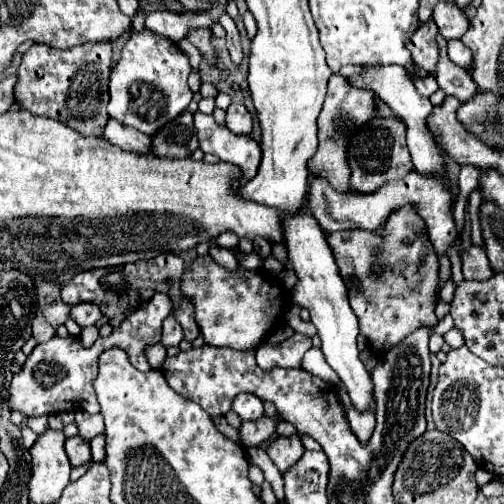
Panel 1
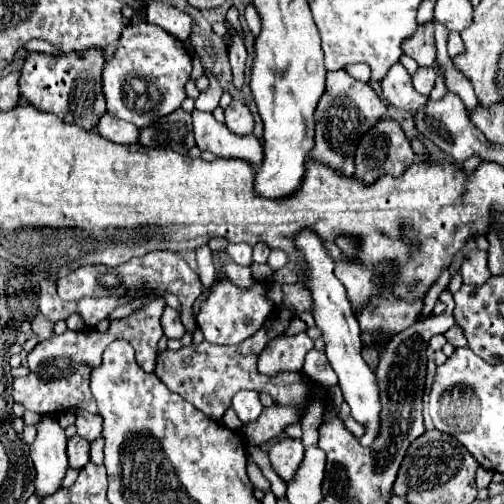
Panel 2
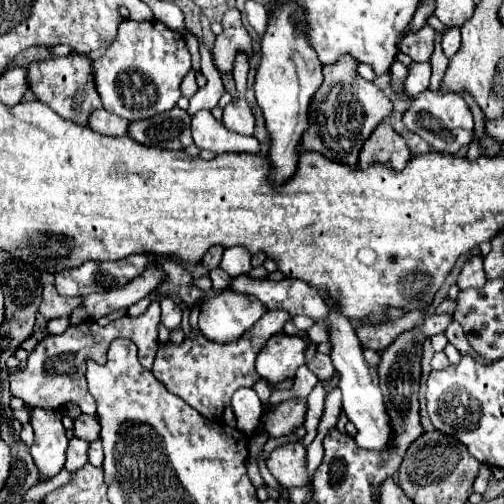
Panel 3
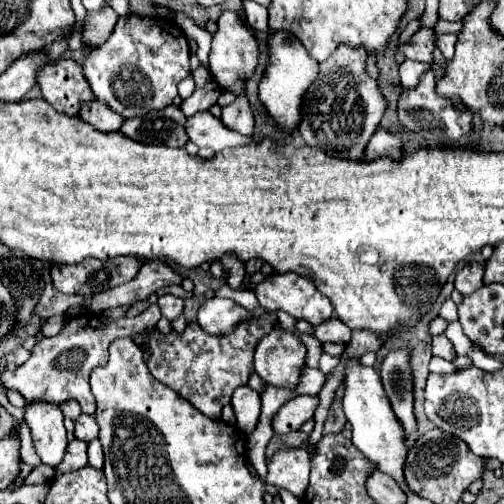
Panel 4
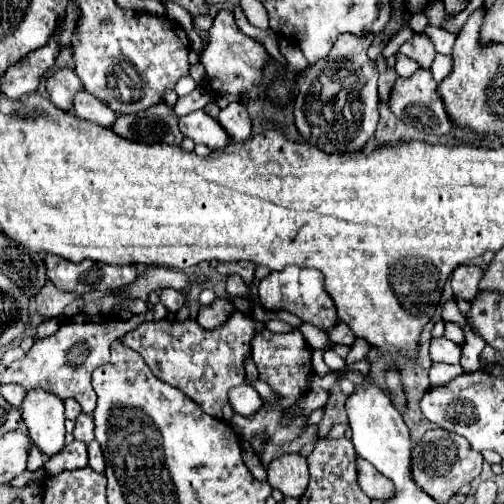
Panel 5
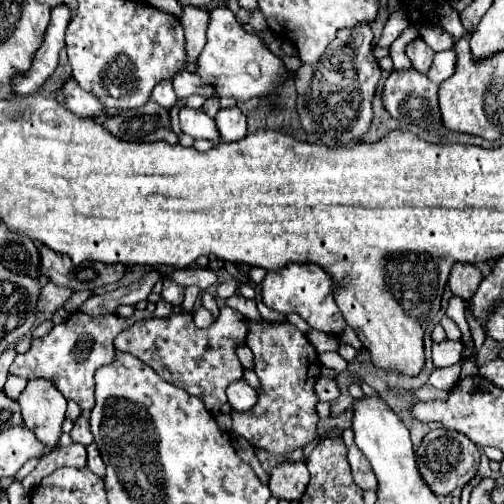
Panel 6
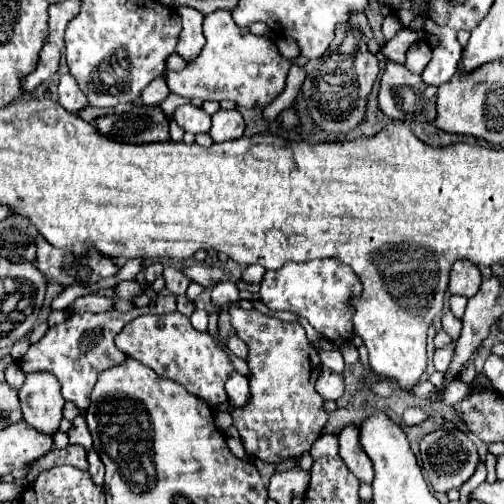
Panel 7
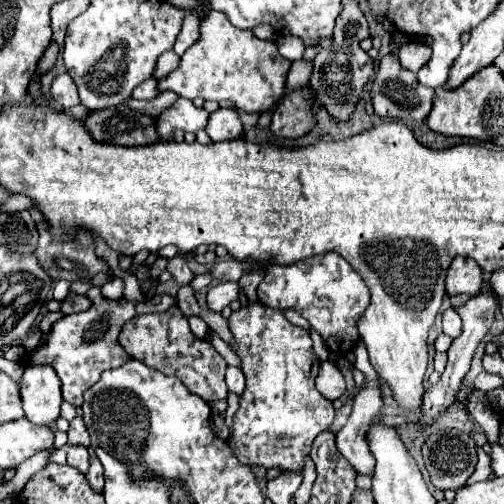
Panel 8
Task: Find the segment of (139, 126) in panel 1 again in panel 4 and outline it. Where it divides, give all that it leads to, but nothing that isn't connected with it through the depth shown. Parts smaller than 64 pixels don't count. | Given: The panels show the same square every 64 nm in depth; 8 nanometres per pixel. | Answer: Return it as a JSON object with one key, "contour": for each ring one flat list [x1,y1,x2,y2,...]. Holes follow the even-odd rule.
{"contour":[[128,14,118,18,112,30,112,36,104,44,88,48,86,58,82,60,82,72,84,72,84,78,88,78,88,84,96,100,108,104,114,112,118,112,124,118,134,118,134,116,148,114,150,110,160,110,172,104,174,96,178,96,178,90,176,90,178,82,190,74,188,58,190,58,188,40,184,32,172,20,158,18,158,16]]}

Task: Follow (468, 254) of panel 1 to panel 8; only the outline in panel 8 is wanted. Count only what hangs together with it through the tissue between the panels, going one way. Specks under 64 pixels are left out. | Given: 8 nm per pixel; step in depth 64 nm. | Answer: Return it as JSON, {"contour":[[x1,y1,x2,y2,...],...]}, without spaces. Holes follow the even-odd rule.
{"contour":[[454,258,446,274,448,296,458,296,462,292,476,296,482,286,482,270,472,258]]}

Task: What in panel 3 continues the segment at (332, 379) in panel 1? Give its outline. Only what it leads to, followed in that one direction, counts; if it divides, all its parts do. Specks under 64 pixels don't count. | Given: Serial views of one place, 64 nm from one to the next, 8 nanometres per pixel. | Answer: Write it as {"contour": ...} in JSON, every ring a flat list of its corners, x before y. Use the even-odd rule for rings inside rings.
{"contour":[[320,352,314,356,314,360,308,364,308,368,310,368,320,380,328,380,328,378,334,374,334,364,332,364,330,356,320,354]]}

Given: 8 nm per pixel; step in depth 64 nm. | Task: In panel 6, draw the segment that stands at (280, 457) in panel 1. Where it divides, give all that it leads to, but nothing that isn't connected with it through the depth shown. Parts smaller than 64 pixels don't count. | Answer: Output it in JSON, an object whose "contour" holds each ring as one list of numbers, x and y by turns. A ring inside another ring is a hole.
{"contour":[[280,462,272,470,268,486,270,486,270,492,274,498,292,502,304,494,308,480,310,480,310,472,304,462,294,462,294,464]]}

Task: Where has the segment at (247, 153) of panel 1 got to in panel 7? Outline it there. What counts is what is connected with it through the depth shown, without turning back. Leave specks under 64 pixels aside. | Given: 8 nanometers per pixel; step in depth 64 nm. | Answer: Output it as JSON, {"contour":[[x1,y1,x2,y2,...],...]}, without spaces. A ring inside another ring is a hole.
{"contour":[[182,104,174,110,172,120,176,120,176,124,192,134,200,134,200,132,208,132,210,130,210,116,192,104]]}

